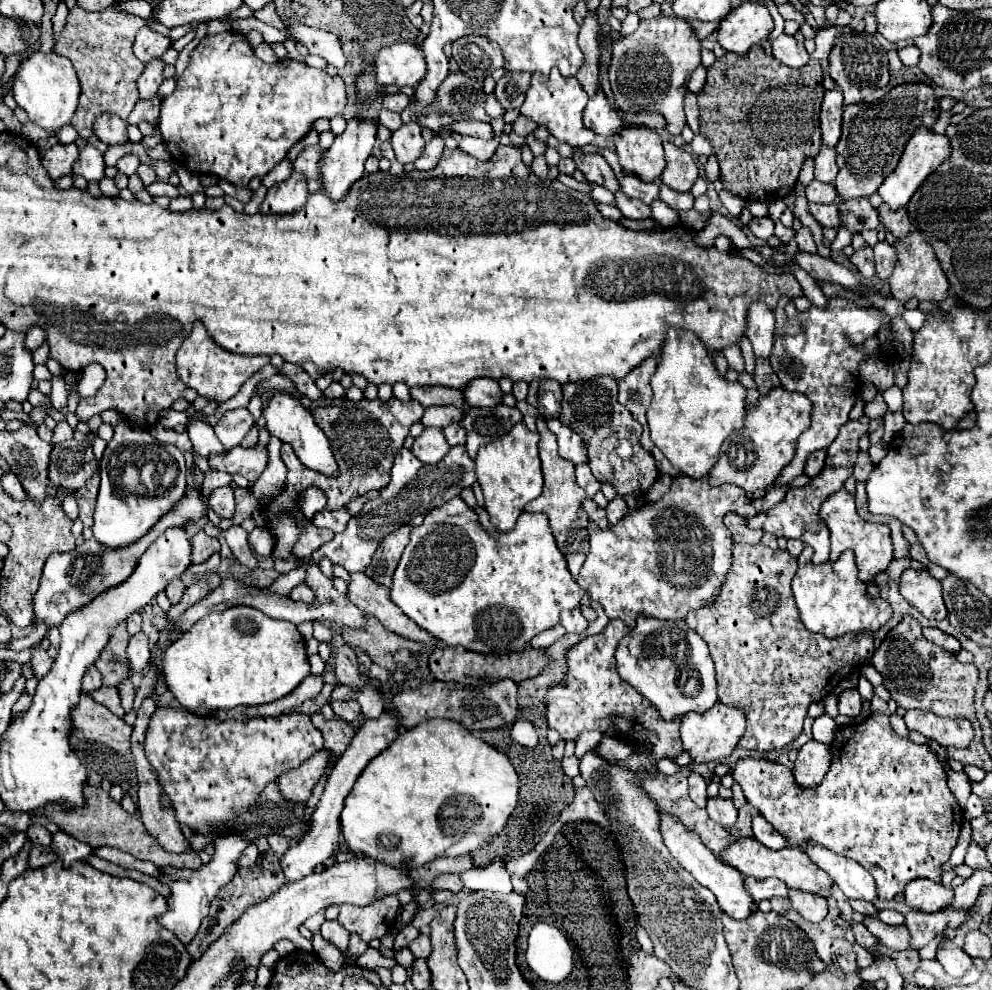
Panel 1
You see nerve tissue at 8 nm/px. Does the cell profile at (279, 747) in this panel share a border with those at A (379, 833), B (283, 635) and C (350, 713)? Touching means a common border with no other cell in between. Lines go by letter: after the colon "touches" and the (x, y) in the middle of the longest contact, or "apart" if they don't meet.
A: apart
B: touches (196, 714)
C: apart

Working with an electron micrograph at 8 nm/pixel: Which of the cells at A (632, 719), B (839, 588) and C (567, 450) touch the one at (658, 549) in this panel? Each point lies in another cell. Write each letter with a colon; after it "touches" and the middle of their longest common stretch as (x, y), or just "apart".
A: touches (622, 622)
B: apart
C: apart

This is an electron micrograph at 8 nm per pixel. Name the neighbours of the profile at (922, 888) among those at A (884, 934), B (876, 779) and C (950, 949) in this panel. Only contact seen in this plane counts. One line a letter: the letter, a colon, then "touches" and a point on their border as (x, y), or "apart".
A: apart
B: touches (921, 878)
C: apart

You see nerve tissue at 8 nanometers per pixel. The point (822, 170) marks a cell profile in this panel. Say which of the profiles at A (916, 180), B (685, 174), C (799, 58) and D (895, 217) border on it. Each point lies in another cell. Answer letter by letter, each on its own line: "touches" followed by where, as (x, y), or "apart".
A: apart
B: apart
C: apart
D: apart

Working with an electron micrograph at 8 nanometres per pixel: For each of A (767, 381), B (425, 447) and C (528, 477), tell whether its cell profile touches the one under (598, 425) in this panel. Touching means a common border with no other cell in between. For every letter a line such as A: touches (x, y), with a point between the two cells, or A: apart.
A: apart
B: apart
C: apart

